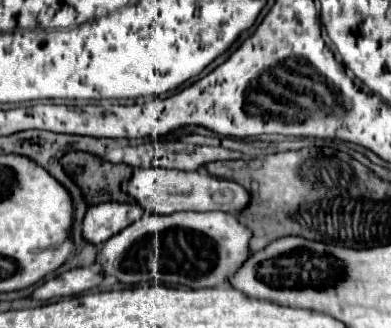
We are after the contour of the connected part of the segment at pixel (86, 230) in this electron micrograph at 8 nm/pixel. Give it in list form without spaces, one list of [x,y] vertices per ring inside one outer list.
[[[101,203],[89,207],[81,223],[81,235],[93,245],[105,243],[109,237],[117,235],[121,229],[131,225],[143,215],[143,211],[129,203]]]

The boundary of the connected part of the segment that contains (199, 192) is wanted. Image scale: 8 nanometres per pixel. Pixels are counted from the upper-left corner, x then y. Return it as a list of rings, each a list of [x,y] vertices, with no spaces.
[[[137,169],[121,187],[135,203],[149,215],[169,215],[175,211],[225,211],[237,213],[247,201],[249,193],[235,181],[219,179],[201,171],[173,171],[173,169]]]

